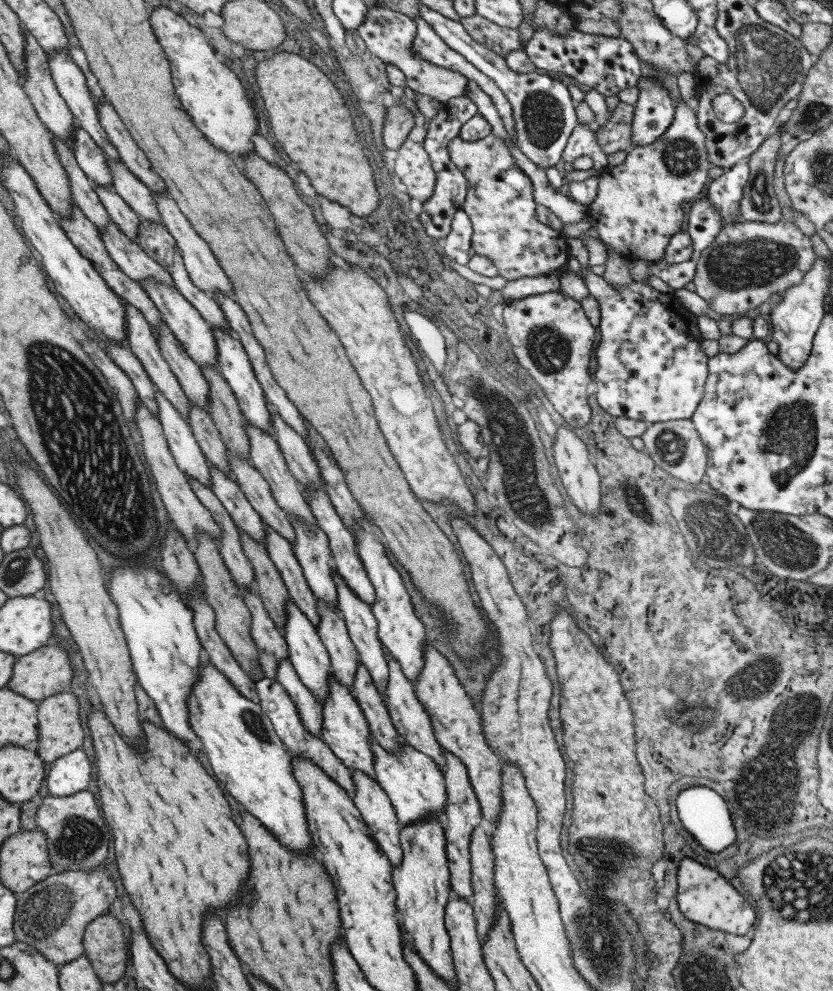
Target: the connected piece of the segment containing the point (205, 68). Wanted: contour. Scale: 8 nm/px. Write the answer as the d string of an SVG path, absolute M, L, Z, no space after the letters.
M156 8L150 16L150 22L160 46L170 60L176 94L198 130L214 146L226 150L228 154L252 152L252 134L258 128L256 112L236 74L232 74L232 70L216 58L218 53L204 38L204 34L196 26L190 26L180 14L168 8Z

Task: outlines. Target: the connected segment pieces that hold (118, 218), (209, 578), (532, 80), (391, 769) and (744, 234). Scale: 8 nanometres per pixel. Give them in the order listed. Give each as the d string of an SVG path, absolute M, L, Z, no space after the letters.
M95 186L95 190L106 212L109 214L110 220L115 222L119 229L135 242L141 218L116 191L104 188L104 186Z
M200 533L200 538L196 538L198 546L193 547L193 554L197 560L202 580L204 582L204 597L207 603L213 608L215 614L215 627L217 633L223 638L223 642L230 650L234 660L238 662L240 668L245 670L245 673L254 681L258 682L264 678L260 667L260 655L250 634L251 612L244 602L243 590L240 590L228 567L224 564L223 558L219 554L219 548L214 544L211 538L208 538L208 533Z
M423 4L420 5L420 18L432 25L433 30L448 47L462 54L476 69L490 77L505 94L505 98L511 105L519 149L544 170L550 166L556 166L561 161L562 153L574 127L578 125L576 103L571 98L570 91L563 79L541 71L516 73L510 70L506 65L505 57L499 56L486 46L475 42L466 33L460 21L442 16Z
M373 738L369 740L374 753L375 780L390 797L396 817L402 826L411 825L426 818L443 819L443 808L447 803L447 792L443 772L439 764L431 756L420 752L417 748L402 742L397 753L389 753Z
M780 219L778 222L744 221L735 225L726 225L720 234L703 251L698 261L693 282L696 294L699 294L714 312L720 315L744 314L758 308L768 301L774 293L783 294L792 285L798 284L813 267L816 252L811 236L806 236L793 222Z

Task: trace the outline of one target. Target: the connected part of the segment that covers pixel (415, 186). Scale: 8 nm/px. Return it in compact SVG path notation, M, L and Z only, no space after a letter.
M408 138L397 152L394 173L406 185L409 202L419 206L433 195L436 183L429 154L423 143Z

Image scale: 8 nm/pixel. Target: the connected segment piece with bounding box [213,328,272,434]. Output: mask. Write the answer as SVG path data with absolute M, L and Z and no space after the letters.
M213 328L213 333L218 351L217 368L232 389L245 416L245 420L257 426L259 429L264 429L264 432L272 434L271 409L265 399L262 385L258 382L254 374L253 366L246 354L246 350L243 348L241 340L232 331Z

